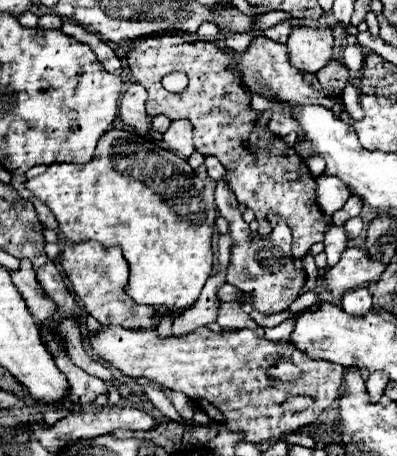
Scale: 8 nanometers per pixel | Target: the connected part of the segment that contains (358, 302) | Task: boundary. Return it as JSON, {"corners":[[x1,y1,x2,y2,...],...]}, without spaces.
{"corners":[[354,288,352,292,346,292,342,296,342,308,348,314,356,314,362,316,372,308,372,296,368,296,366,288]]}

